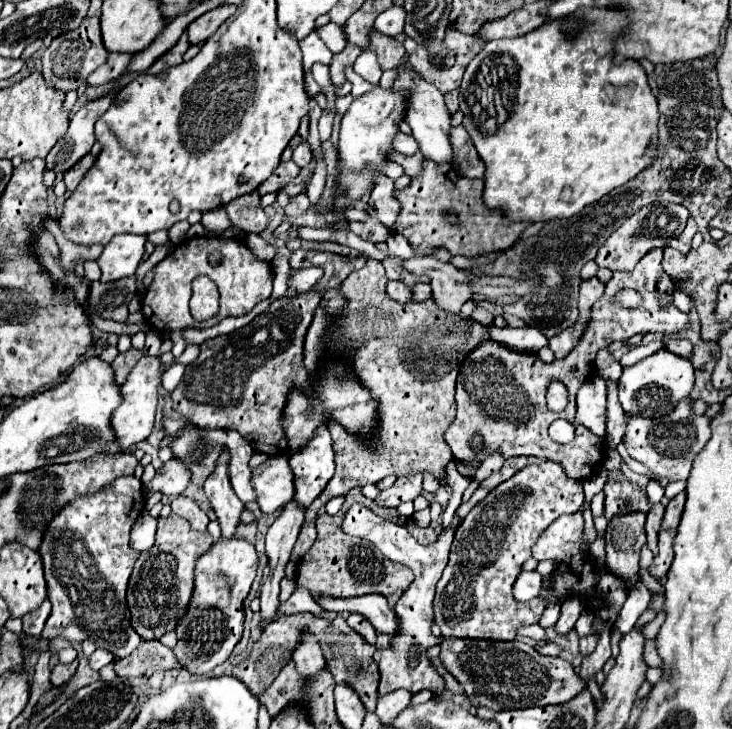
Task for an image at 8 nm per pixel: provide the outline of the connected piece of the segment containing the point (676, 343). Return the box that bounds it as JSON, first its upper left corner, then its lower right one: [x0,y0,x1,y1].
[666,338,694,358]

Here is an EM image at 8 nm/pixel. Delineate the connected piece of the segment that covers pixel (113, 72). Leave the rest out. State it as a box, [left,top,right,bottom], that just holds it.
[88,54,134,86]

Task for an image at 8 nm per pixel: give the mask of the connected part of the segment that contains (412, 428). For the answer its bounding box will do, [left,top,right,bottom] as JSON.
[290,260,488,562]

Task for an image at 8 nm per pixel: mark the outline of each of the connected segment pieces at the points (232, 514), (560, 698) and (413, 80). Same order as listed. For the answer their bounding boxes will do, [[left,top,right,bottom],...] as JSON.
[[204,448,244,538],[440,638,584,710],[394,70,454,162]]

